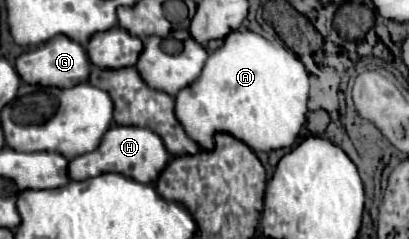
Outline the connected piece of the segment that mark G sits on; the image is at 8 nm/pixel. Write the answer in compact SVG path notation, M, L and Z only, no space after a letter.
M58 35L54 39L50 39L48 43L28 51L28 53L22 53L18 59L16 59L16 71L20 75L22 81L30 83L30 85L44 85L44 87L74 87L76 83L84 83L90 75L90 61L88 61L88 55L86 55L86 49L64 37L64 35Z

